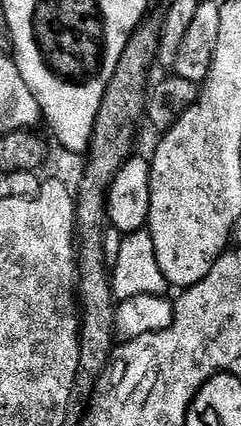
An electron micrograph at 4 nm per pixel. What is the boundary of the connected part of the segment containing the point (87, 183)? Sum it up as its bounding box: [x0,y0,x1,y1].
[75,21,162,380]

